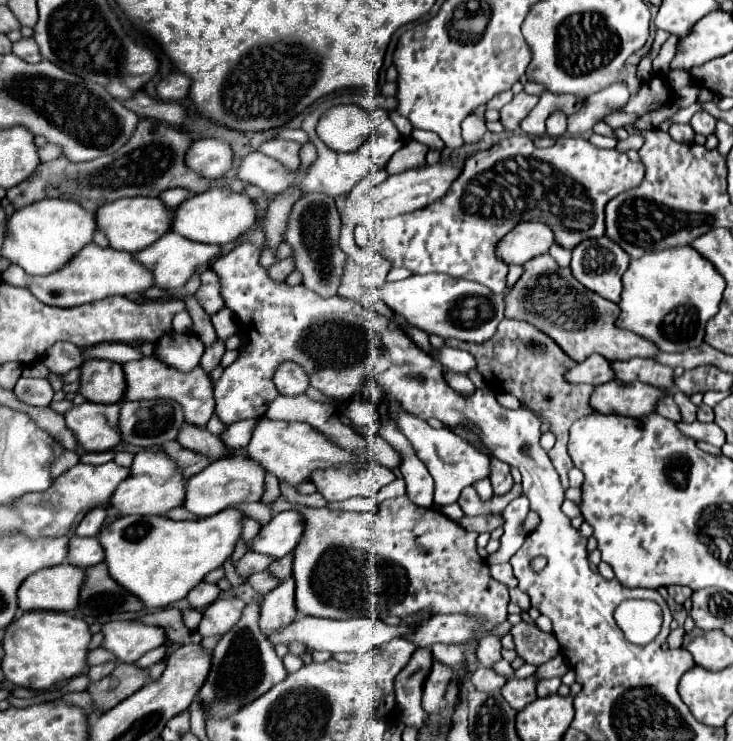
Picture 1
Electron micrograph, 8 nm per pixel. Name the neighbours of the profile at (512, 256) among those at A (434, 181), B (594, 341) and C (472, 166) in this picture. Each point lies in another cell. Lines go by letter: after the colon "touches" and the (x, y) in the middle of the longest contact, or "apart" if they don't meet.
A: apart
B: touches (535, 257)
C: touches (513, 228)

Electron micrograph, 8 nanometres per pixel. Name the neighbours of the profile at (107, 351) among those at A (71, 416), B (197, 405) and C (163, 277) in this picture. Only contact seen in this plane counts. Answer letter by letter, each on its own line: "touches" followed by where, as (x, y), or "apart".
A: apart
B: touches (131, 360)
C: apart

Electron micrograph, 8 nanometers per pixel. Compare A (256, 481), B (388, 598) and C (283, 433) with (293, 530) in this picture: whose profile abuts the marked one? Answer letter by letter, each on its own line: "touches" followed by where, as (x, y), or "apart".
A: apart
B: touches (302, 520)
C: apart

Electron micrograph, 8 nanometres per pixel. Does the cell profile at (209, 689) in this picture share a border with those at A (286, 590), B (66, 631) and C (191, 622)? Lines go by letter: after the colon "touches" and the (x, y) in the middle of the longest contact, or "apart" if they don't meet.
A: touches (259, 620)
B: apart
C: apart

